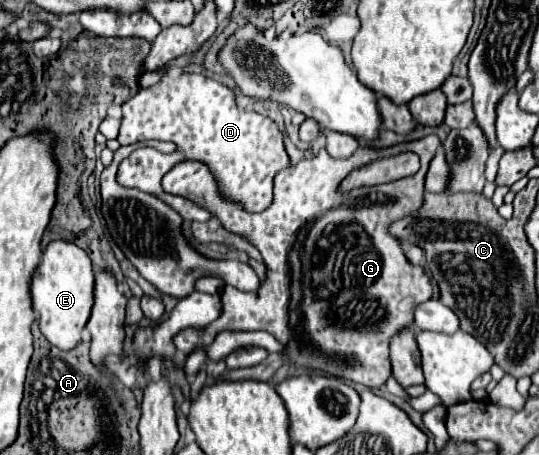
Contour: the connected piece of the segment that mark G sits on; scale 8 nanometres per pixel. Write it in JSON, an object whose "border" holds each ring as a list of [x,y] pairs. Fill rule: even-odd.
{"border":[[[438,135],[394,145],[398,153],[414,151],[420,157],[420,171],[394,183],[362,187],[352,193],[336,193],[338,183],[354,167],[388,155],[388,147],[358,147],[346,159],[334,159],[322,147],[312,159],[290,165],[276,175],[274,199],[262,213],[250,213],[226,199],[206,163],[180,161],[174,165],[162,179],[166,191],[192,197],[198,205],[204,203],[226,229],[246,235],[262,256],[266,255],[268,275],[260,293],[244,293],[226,285],[222,317],[210,325],[210,333],[264,329],[284,345],[282,355],[292,367],[318,369],[366,387],[382,387],[392,375],[390,339],[412,325],[414,309],[420,303],[432,299],[432,281],[426,269],[408,261],[402,243],[390,235],[388,227],[422,207],[424,177],[438,147]],[[332,357],[344,359],[346,365],[324,367]]]}

